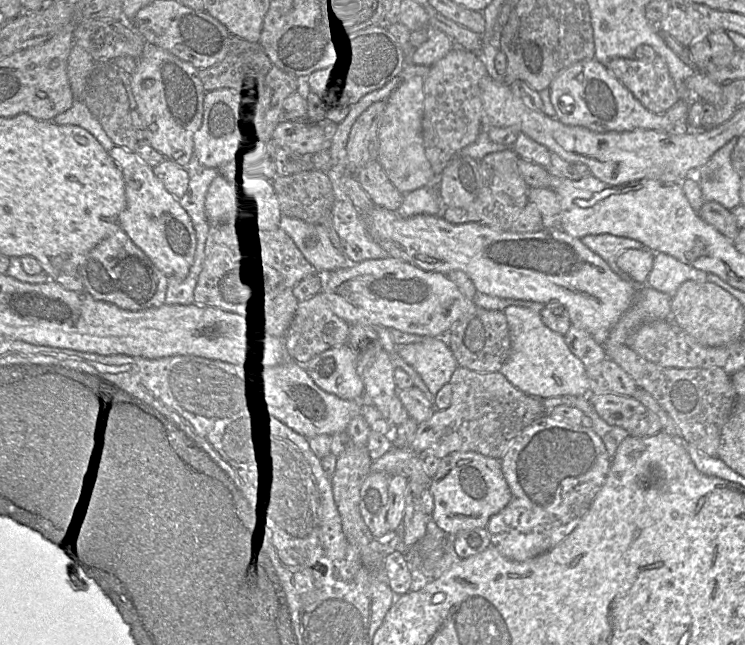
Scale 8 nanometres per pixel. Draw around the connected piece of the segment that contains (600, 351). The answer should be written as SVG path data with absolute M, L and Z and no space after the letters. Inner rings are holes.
M571 325L565 334L565 342L569 350L583 362L585 368L607 358L604 346L597 343L588 332L574 325Z

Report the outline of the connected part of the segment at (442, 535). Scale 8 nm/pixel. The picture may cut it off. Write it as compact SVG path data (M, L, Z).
M428 519L425 535L408 548L402 548L410 571L418 581L439 578L458 560L454 549L455 534L443 531Z

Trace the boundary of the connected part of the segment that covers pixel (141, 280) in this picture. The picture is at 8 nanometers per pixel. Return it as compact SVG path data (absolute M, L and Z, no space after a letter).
M122 229L115 230L93 247L83 257L76 274L83 284L83 290L95 300L113 304L123 310L141 311L165 303L167 276Z

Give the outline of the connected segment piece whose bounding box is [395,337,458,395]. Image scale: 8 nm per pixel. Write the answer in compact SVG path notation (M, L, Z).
M426 337L419 343L395 345L395 351L420 375L433 395L450 382L458 367L446 340L442 337Z

